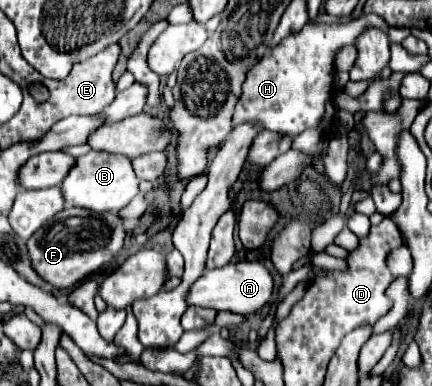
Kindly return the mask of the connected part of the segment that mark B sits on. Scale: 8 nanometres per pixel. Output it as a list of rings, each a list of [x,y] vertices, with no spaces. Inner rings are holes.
[[[91,151],[75,159],[75,167],[71,167],[71,171],[61,183],[61,191],[63,191],[65,205],[83,207],[95,213],[105,213],[105,211],[119,211],[125,205],[129,205],[129,201],[139,193],[137,185],[139,179],[133,173],[129,157]]]

